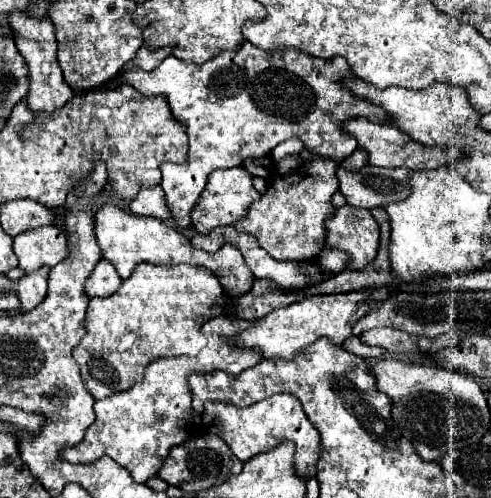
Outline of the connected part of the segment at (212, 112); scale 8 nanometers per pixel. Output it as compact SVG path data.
M243 44L237 52L221 52L213 60L205 64L185 64L183 60L175 58L173 54L167 56L155 70L145 72L143 68L127 68L121 70L115 78L105 82L99 88L107 88L109 84L131 84L135 90L139 90L145 96L165 96L171 108L173 118L187 128L189 134L189 152L185 162L165 162L161 164L161 188L165 190L167 206L175 218L175 222L185 228L191 224L191 212L197 206L201 192L207 184L207 178L213 170L219 168L237 168L243 166L245 160L257 160L265 158L277 144L289 138L299 138L305 148L323 158L331 158L337 162L347 160L355 150L357 142L343 132L343 124L353 116L365 116L375 122L389 122L385 112L377 106L373 106L367 100L361 100L353 96L347 88L341 86L341 80L345 76L351 76L351 70L347 62L341 56L335 56L331 60L321 60L315 56L307 56L295 48L291 50L273 50L265 52L253 44Z

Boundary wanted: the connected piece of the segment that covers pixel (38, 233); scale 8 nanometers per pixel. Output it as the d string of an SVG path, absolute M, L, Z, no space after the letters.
M47 224L17 234L13 238L13 250L19 260L19 268L25 274L31 274L43 266L53 268L55 264L65 260L67 238L55 224Z

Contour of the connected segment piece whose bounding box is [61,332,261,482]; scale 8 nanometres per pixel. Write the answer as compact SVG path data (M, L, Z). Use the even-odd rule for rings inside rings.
M207 332L207 338L207 346L197 356L157 358L149 366L145 366L145 372L141 380L135 382L135 386L125 392L117 392L105 400L97 400L95 422L87 428L87 436L79 444L63 448L61 458L71 464L85 464L107 454L109 458L125 466L135 482L145 482L147 478L157 476L159 468L169 456L169 450L185 442L201 426L201 416L193 412L193 394L187 376L195 372L215 370L239 374L261 360L261 356L253 350L243 350L227 344L225 336L221 344L221 336L217 332Z

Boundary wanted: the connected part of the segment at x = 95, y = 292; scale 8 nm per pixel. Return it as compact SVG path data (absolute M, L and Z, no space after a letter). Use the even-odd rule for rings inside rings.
M99 260L99 264L95 266L95 270L91 272L89 280L87 280L87 288L85 294L87 296L111 296L121 284L121 278L115 270L115 266L109 260Z

